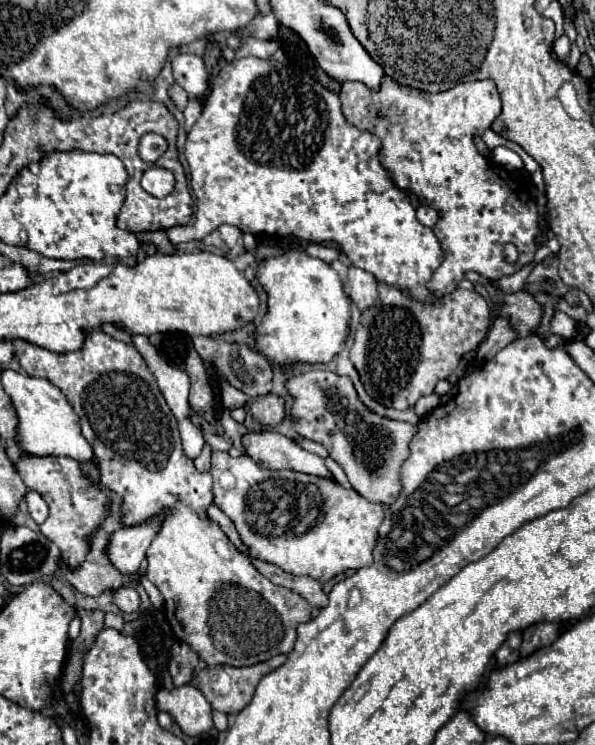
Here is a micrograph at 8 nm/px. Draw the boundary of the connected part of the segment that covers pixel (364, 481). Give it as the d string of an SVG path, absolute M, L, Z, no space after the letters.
M308 371L300 377L292 377L286 387L296 399L292 407L294 429L302 437L324 445L362 497L374 503L392 505L402 491L398 473L410 455L408 443L414 437L416 427L412 423L390 421L368 411L360 403L352 381L330 371Z

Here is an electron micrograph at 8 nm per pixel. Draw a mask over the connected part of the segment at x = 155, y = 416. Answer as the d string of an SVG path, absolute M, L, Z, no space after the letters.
M94 331L94 333L86 339L84 347L82 347L80 351L74 351L74 353L52 353L52 351L48 351L48 349L36 347L36 345L26 343L26 341L20 341L20 339L14 341L14 353L16 353L18 361L20 361L20 367L22 367L30 377L40 377L40 379L50 381L52 385L56 385L56 387L66 395L68 403L72 405L72 409L74 409L76 415L80 417L82 435L86 437L86 441L92 445L92 449L94 449L94 453L96 453L96 465L98 465L98 469L100 469L100 481L102 481L102 485L108 487L110 491L118 493L118 495L124 499L124 525L138 525L138 523L146 521L148 517L152 517L154 513L158 513L160 509L170 509L172 515L166 517L166 521L162 523L158 535L154 537L154 541L152 541L152 545L150 545L150 549L148 549L148 569L146 569L146 577L148 577L148 581L152 581L152 583L158 587L158 591L164 595L164 601L166 601L166 619L170 621L170 627L172 627L172 631L176 633L176 637L182 639L182 641L186 641L186 643L206 661L206 665L218 665L218 663L220 663L220 665L232 665L232 667L246 667L246 665L254 665L254 663L268 661L268 659L274 657L274 655L282 655L282 653L288 655L288 653L294 649L294 643L296 643L296 627L298 627L298 623L310 621L312 607L310 607L310 603L308 603L306 599L302 599L298 593L294 593L294 591L290 591L290 589L286 589L286 587L274 585L272 581L268 581L266 577L262 577L262 575L258 573L258 569L254 569L250 557L248 557L246 553L238 551L238 549L230 543L230 539L222 533L222 529L220 529L214 521L208 519L208 515L206 515L204 511L206 511L208 505L212 505L212 499L214 499L214 497L212 497L212 475L210 475L208 471L206 471L206 473L196 471L194 463L184 455L182 443L180 443L178 425L176 425L176 417L172 415L170 407L166 405L166 401L164 401L164 397L162 397L162 393L160 393L158 385L156 385L156 377L150 373L150 369L148 369L146 361L142 359L142 355L140 355L134 347L130 347L130 345L126 345L126 343L122 343L122 341L116 341L114 337L110 337L110 335L102 333L102 331Z

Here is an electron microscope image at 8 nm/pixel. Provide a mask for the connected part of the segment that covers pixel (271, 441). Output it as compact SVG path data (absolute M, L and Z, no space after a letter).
M254 431L244 435L246 453L264 469L292 469L316 477L334 479L324 459L304 451L296 441L272 433L272 431Z

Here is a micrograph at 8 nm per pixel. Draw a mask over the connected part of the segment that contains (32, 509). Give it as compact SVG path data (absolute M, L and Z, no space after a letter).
M28 492L26 494L25 500L31 517L38 525L44 523L48 517L46 501L36 492Z

